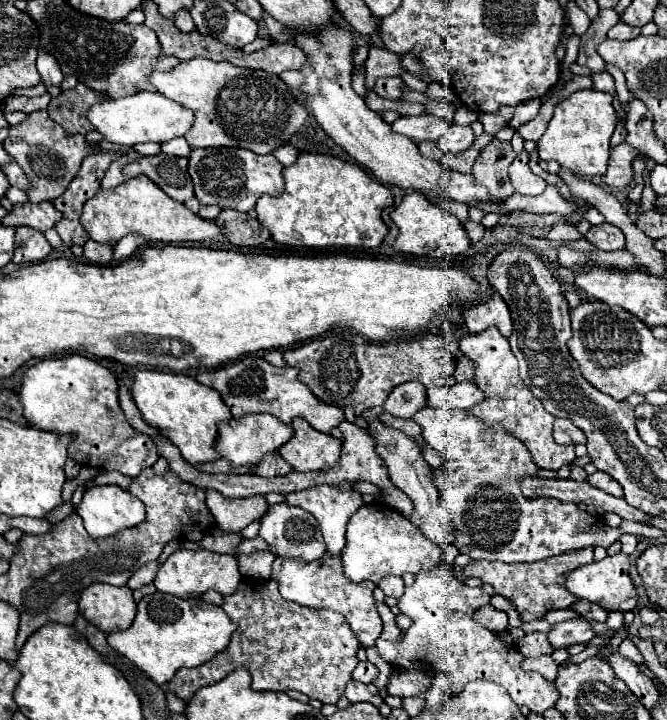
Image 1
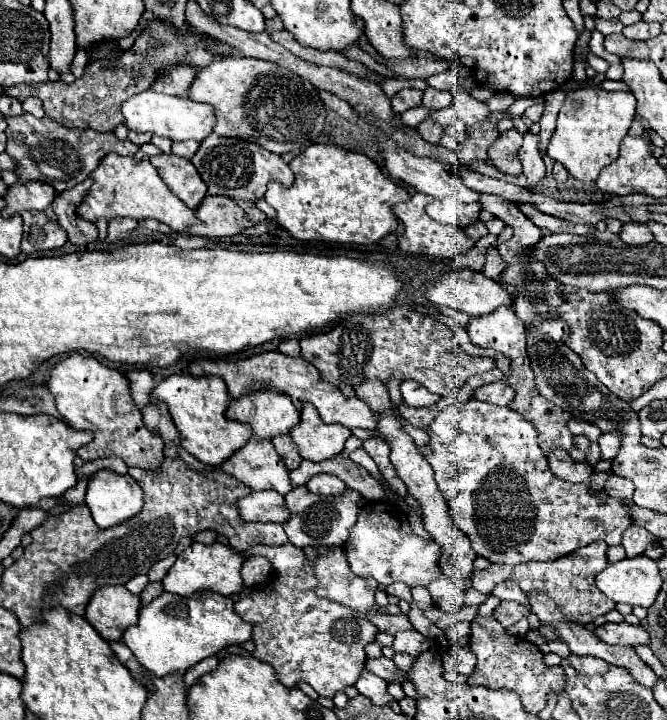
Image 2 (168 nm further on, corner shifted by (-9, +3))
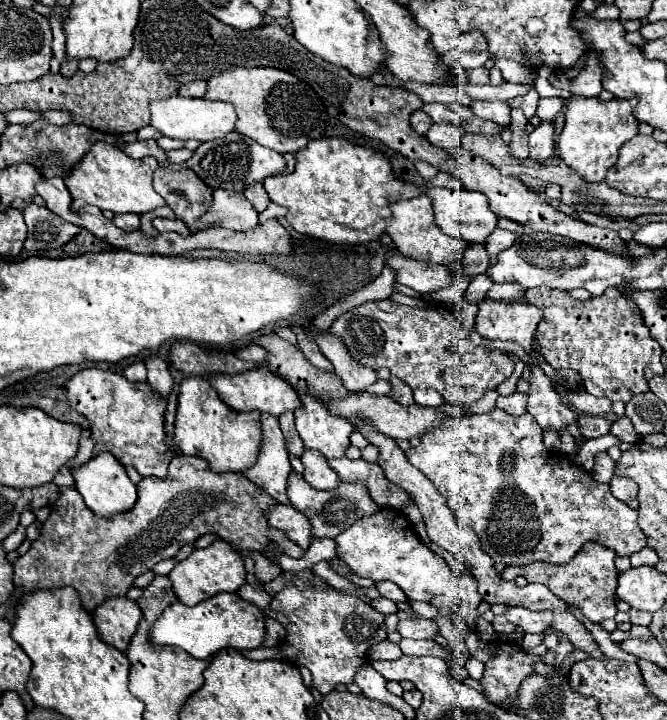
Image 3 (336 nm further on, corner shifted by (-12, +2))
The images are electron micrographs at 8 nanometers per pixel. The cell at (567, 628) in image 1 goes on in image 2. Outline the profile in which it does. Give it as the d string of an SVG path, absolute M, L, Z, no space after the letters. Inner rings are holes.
M607 622L603 626L597 626L595 636L609 644L627 644L627 646L649 644L649 632L643 626L631 626L627 622L621 624Z

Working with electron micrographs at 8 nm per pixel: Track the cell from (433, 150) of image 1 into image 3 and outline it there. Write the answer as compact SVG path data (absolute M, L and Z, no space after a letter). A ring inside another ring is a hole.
M418 109L418 111L414 111L414 113L410 115L410 125L412 125L412 129L414 129L418 135L424 135L424 133L430 129L432 119L430 119L422 109Z

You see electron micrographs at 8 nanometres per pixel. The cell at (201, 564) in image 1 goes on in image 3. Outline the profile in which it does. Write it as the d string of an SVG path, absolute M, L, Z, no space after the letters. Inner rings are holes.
M214 541L210 543L206 549L196 549L190 553L188 559L184 559L182 563L178 563L170 575L172 585L174 585L174 593L178 595L178 599L184 605L196 605L200 601L206 601L208 597L228 591L228 593L236 593L238 587L244 585L244 577L246 577L246 569L244 569L244 561L242 557L226 543L226 541Z

